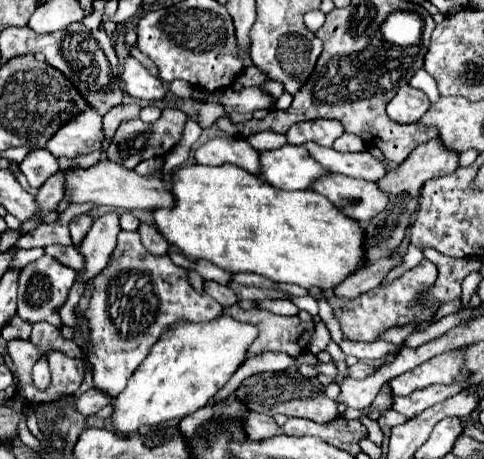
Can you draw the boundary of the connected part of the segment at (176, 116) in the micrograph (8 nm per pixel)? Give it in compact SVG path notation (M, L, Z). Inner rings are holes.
M165 108L161 118L153 124L145 124L139 118L137 120L125 120L119 126L119 130L115 132L115 136L107 148L107 160L117 162L125 168L135 168L143 160L149 160L155 156L165 156L179 142L185 122L187 122L187 114L183 114L177 108Z

